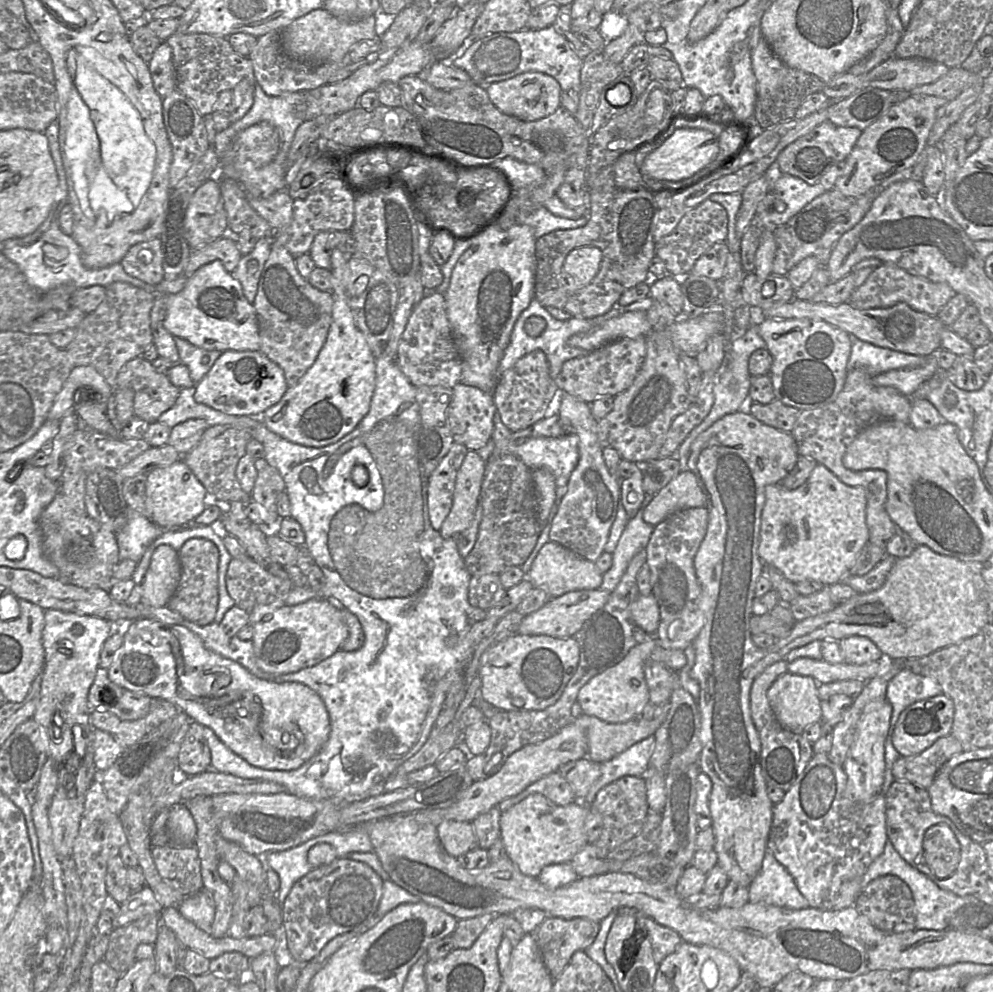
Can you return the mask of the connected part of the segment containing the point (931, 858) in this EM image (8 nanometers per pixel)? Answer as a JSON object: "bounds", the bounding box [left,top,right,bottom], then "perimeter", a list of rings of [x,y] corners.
{"bounds":[923,826,961,878],"perimeter":[[[948,826],[930,827],[924,835],[923,850],[926,863],[936,877],[948,878],[957,869],[961,848]]]}

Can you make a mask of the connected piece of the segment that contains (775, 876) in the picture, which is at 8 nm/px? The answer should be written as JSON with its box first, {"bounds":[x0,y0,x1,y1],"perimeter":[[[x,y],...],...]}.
{"bounds":[748,850,810,910],"perimeter":[[[768,850],[764,855],[761,870],[749,886],[748,902],[793,910],[810,907],[807,899],[798,890],[792,875]]]}

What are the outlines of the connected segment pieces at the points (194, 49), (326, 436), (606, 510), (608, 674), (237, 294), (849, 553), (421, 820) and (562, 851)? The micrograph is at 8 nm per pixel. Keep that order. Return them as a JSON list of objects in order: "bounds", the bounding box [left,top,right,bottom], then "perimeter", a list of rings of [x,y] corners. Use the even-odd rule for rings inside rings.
[{"bounds":[166,33,256,117],"perimeter":[[[174,33],[166,43],[172,49],[176,89],[194,103],[203,117],[212,115],[214,104],[221,92],[233,90],[242,80],[256,84],[252,62],[248,57],[238,54],[225,37],[202,33]]]},{"bounds":[259,248,376,447],"perimeter":[[[335,248],[331,253],[333,310],[328,335],[317,359],[281,400],[259,418],[268,430],[296,444],[324,447],[352,432],[369,412],[376,386],[376,358],[364,335],[356,327],[344,286],[347,255]]]},{"bounds":[549,393,620,563],"perimeter":[[[562,393],[557,415],[565,434],[572,434],[578,438],[579,460],[571,472],[567,483],[567,492],[563,496],[557,513],[552,520],[549,539],[595,563],[604,552],[604,546],[608,540],[611,526],[616,518],[620,498],[620,480],[612,476],[606,467],[602,455],[603,448],[598,440],[598,420],[592,415],[589,405],[577,397],[568,393]]]},{"bounds":[576,637,684,724],"perimeter":[[[649,637],[627,653],[616,665],[590,679],[580,690],[576,699],[585,715],[596,717],[611,724],[625,723],[635,718],[643,706],[649,702],[649,690],[645,681],[644,666],[648,660],[664,664],[671,671],[684,658],[684,651],[663,648],[655,637]]]},{"bounds":[165,260,260,351],"perimeter":[[[220,260],[200,267],[183,290],[167,295],[165,329],[174,337],[205,350],[259,351],[260,336],[255,308],[243,294],[242,286],[227,272]]]},{"bounds":[759,464,869,586],"perimeter":[[[817,464],[809,478],[794,490],[786,489],[781,483],[767,485],[761,514],[759,557],[766,566],[778,570],[794,584],[804,580],[818,581],[824,586],[839,583],[869,542],[866,507],[862,487],[844,484],[821,464]],[[786,528],[793,530],[794,540],[787,537]]]},{"bounds":[413,721,588,827],"perimeter":[[[572,721],[549,739],[533,745],[526,745],[512,753],[500,770],[487,779],[474,781],[463,793],[463,797],[446,808],[419,810],[413,813],[419,824],[437,827],[445,820],[472,822],[479,815],[497,807],[503,800],[516,796],[532,783],[556,772],[562,765],[587,757],[588,742],[584,731]]]},{"bounds":[500,793,590,878],"perimeter":[[[533,793],[500,815],[500,839],[503,842],[506,855],[527,876],[537,878],[541,870],[550,864],[570,863],[573,857],[588,844],[585,832],[585,819],[590,807],[581,801],[567,806],[558,806],[545,796]]]}]

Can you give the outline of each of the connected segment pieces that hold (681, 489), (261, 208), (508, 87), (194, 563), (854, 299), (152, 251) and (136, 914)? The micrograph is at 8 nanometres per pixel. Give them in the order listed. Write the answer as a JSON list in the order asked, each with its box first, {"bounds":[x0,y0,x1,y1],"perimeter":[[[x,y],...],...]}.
[{"bounds":[643,471,707,526],"perimeter":[[[680,471],[657,492],[643,513],[643,520],[656,526],[670,514],[687,508],[706,507],[707,496],[691,471]]]},{"bounds":[248,190,293,233],"perimeter":[[[280,190],[266,198],[248,196],[250,206],[270,225],[272,233],[284,230],[292,221],[293,199],[287,190]]]},{"bounds":[486,72,561,122],"perimeter":[[[524,72],[486,86],[491,102],[504,114],[531,122],[552,114],[560,105],[561,87],[551,76],[540,72]]]},{"bounds":[167,538,219,626],"perimeter":[[[203,538],[187,540],[178,551],[180,578],[167,607],[185,620],[205,626],[214,621],[218,604],[219,552],[215,544]]]},{"bounds":[847,264,955,316],"perimeter":[[[880,264],[874,268],[861,286],[855,288],[847,303],[856,309],[863,310],[888,308],[899,302],[904,302],[918,312],[937,316],[955,294],[955,291],[947,283],[932,282],[923,277],[911,275],[894,265]]]},{"bounds":[120,238,163,285],"perimeter":[[[160,238],[133,245],[120,264],[128,275],[147,284],[158,285],[163,280]]]},{"bounds":[112,885,163,929],"perimeter":[[[145,885],[120,904],[119,914],[112,919],[113,929],[126,926],[145,915],[160,914],[162,910],[163,907],[156,900],[153,891]]]}]

